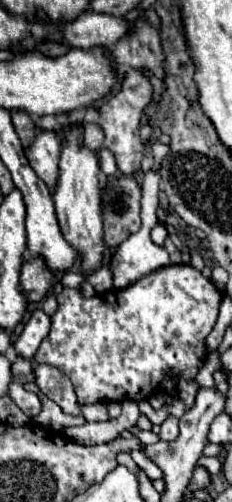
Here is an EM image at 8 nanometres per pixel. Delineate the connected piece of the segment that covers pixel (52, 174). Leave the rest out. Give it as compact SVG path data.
M40 127L32 145L26 147L24 153L30 167L52 191L58 179L58 159L60 159L60 143L58 143L56 133Z

